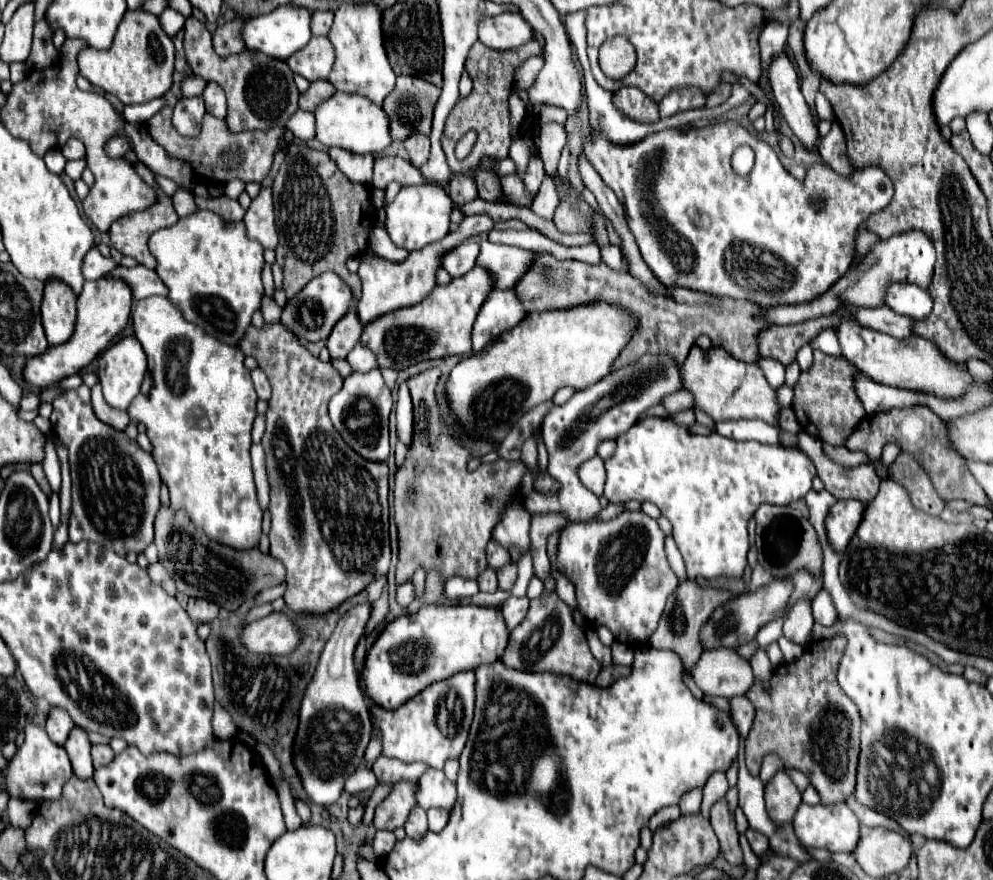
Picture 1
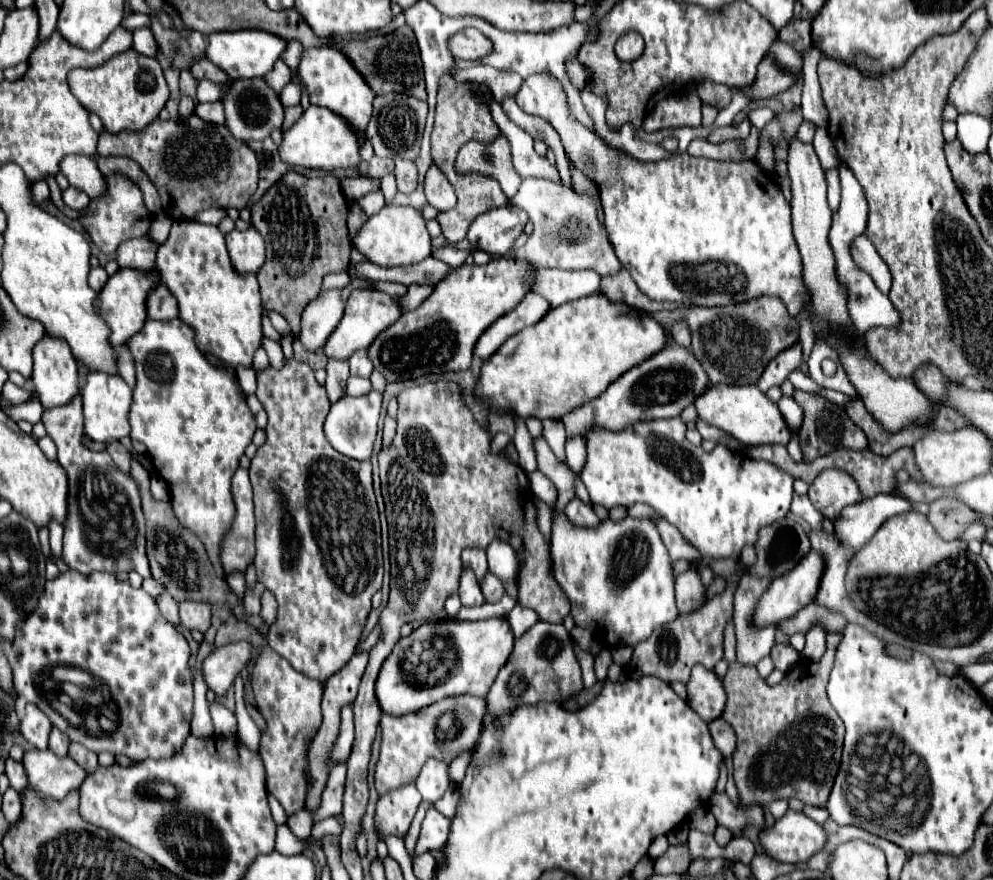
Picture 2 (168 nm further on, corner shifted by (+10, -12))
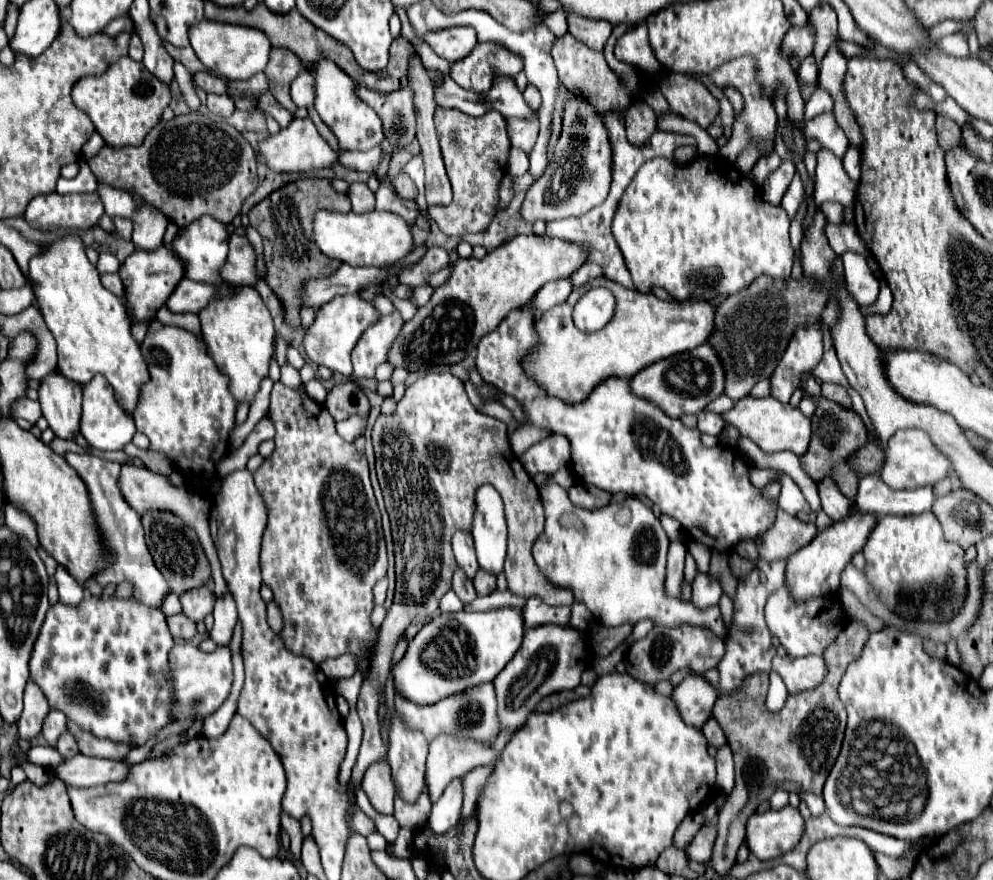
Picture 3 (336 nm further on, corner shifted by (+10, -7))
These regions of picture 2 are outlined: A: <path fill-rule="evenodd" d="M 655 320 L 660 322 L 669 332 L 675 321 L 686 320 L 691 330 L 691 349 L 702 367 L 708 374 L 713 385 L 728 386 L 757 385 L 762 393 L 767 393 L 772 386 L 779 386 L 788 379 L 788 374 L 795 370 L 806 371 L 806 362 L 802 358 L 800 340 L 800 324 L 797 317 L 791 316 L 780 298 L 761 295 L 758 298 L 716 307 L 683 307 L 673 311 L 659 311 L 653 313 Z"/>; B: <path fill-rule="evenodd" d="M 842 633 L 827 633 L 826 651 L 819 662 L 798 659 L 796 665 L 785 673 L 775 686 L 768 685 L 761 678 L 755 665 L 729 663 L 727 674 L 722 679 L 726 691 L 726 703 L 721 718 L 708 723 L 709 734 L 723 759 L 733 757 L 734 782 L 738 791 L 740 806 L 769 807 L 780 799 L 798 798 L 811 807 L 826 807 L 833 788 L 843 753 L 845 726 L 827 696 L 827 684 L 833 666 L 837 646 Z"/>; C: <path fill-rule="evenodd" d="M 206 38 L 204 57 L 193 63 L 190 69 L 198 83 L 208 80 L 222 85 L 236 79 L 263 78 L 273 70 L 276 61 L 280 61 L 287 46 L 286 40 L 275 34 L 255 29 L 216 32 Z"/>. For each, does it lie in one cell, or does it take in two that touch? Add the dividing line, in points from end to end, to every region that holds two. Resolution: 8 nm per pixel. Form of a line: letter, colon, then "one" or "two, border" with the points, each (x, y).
A: two, border (798, 343), (794, 343), (781, 351), (763, 370), (756, 382), (757, 384)
B: two, border (721, 716), (731, 727), (735, 736), (733, 756)
C: two, border (204, 57), (217, 65), (230, 81)

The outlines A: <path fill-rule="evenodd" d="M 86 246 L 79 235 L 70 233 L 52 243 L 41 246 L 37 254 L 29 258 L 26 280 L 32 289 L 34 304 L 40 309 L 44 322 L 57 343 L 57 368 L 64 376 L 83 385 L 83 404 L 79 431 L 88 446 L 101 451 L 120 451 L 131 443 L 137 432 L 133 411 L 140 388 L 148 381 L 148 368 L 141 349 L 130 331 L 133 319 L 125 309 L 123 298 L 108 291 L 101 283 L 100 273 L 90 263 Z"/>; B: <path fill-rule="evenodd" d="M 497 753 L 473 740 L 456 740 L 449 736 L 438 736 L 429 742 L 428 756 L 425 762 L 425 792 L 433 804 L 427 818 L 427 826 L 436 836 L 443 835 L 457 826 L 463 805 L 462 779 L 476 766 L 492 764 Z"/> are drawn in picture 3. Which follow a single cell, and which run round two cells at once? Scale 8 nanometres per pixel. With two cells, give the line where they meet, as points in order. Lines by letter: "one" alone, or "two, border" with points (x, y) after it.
A: two, border (83, 386), (97, 373), (100, 373), (112, 387), (116, 399), (132, 412)
B: two, border (461, 779), (459, 777), (455, 778), (433, 804)

